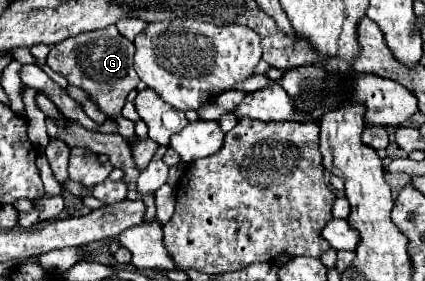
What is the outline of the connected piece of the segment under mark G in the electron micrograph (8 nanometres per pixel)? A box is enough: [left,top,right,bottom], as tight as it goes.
[47,25,139,119]

